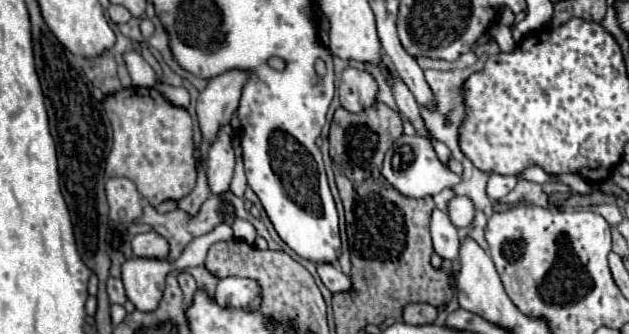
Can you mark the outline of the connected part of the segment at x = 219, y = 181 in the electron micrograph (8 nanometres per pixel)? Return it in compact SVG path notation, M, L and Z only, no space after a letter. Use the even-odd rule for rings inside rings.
M231 127L209 147L207 151L207 183L213 195L223 195L229 191L229 183L233 177L235 155L231 149Z

